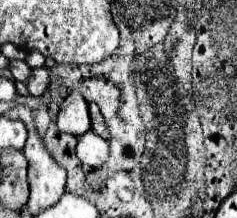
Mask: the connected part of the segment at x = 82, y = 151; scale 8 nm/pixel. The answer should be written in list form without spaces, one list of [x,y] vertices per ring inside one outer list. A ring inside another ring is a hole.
[[[88,131],[82,137],[78,137],[76,155],[84,165],[90,165],[92,169],[96,169],[108,159],[108,141],[104,141],[96,133]]]

